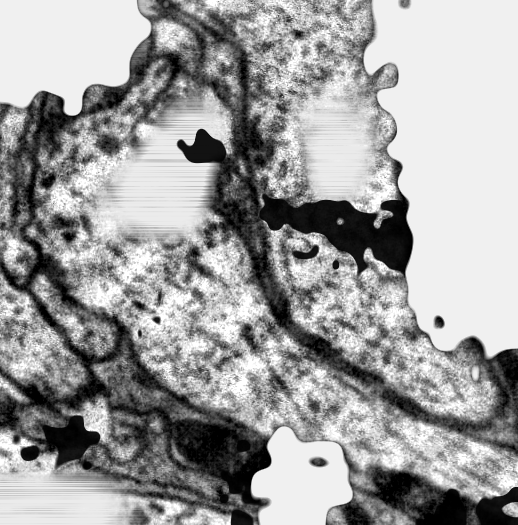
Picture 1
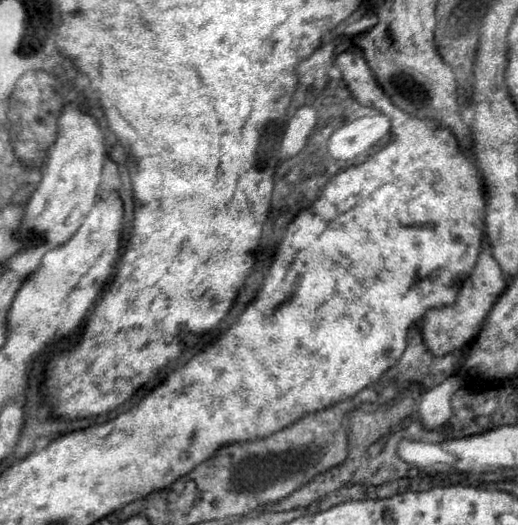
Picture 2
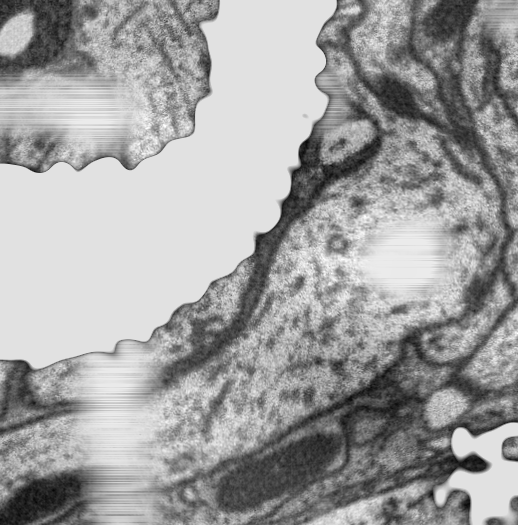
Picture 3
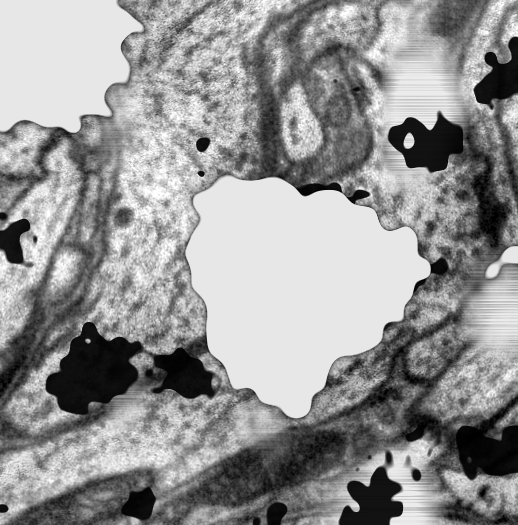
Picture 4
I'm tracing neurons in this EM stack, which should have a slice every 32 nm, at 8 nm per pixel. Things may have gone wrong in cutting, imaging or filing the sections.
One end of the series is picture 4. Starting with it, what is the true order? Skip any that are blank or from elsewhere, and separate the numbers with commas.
4, 1, 3, 2

